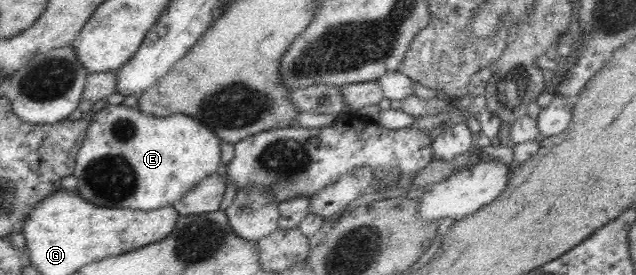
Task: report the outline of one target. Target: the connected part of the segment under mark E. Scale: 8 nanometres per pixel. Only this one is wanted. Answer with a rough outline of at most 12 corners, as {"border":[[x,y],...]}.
{"border":[[106,104],[75,156],[97,206],[172,206],[220,164],[185,114]]}

